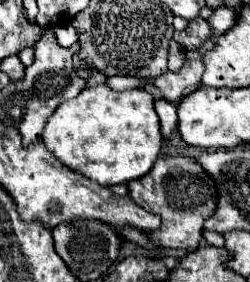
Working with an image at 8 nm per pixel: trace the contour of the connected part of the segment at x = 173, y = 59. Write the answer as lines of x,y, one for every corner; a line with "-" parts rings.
171,39
171,43
169,43
169,69
179,71
183,63
185,63
183,49
181,49
179,43
175,43
175,39

